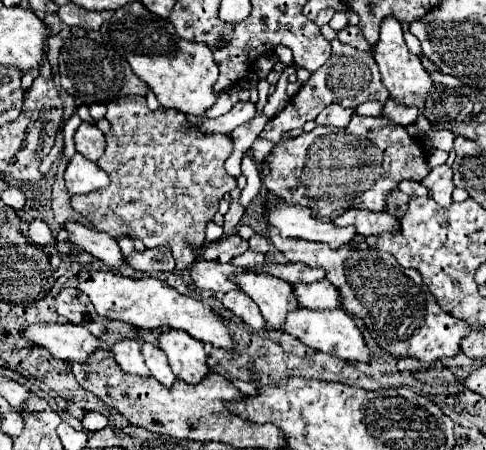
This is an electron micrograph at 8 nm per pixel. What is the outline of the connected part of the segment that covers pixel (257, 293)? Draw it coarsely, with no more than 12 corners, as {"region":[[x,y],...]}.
{"region":[[269,273],[233,275],[267,325],[281,329],[299,307],[293,287]]}

